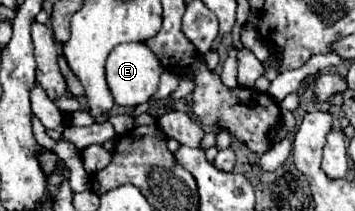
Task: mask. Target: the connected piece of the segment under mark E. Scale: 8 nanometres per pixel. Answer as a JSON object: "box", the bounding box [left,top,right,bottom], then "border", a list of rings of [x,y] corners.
{"box":[105,43,163,107],"border":[[[121,43],[109,53],[105,71],[115,103],[123,107],[137,107],[141,103],[147,103],[155,95],[159,87],[159,77],[163,73],[163,65],[155,57],[155,53],[147,49],[145,43]]]}

